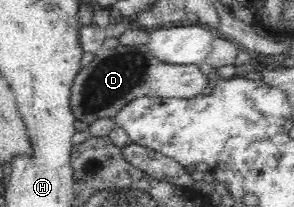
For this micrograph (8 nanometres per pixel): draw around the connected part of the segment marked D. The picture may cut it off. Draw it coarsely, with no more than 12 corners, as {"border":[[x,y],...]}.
{"border":[[145,45],[102,47],[70,106],[88,125],[139,97],[192,100],[209,78]]}

